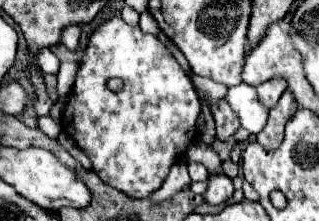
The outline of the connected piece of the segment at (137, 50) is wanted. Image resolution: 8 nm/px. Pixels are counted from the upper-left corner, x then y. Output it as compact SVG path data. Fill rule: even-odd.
M115 16L93 32L81 58L73 92L67 98L61 124L75 144L87 154L99 178L109 178L109 182L113 180L111 184L131 198L147 198L163 184L169 168L187 152L193 140L197 140L199 114L199 96L175 56L159 42L157 36L143 34L139 26L129 26ZM109 78L121 78L125 82L123 88L119 92L111 92L105 86Z

